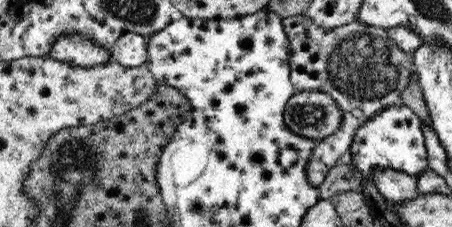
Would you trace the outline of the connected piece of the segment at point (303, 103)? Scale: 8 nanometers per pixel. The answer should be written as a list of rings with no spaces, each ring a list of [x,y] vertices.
[[[322,90],[295,92],[286,104],[283,120],[293,134],[320,141],[341,124],[337,102]]]

